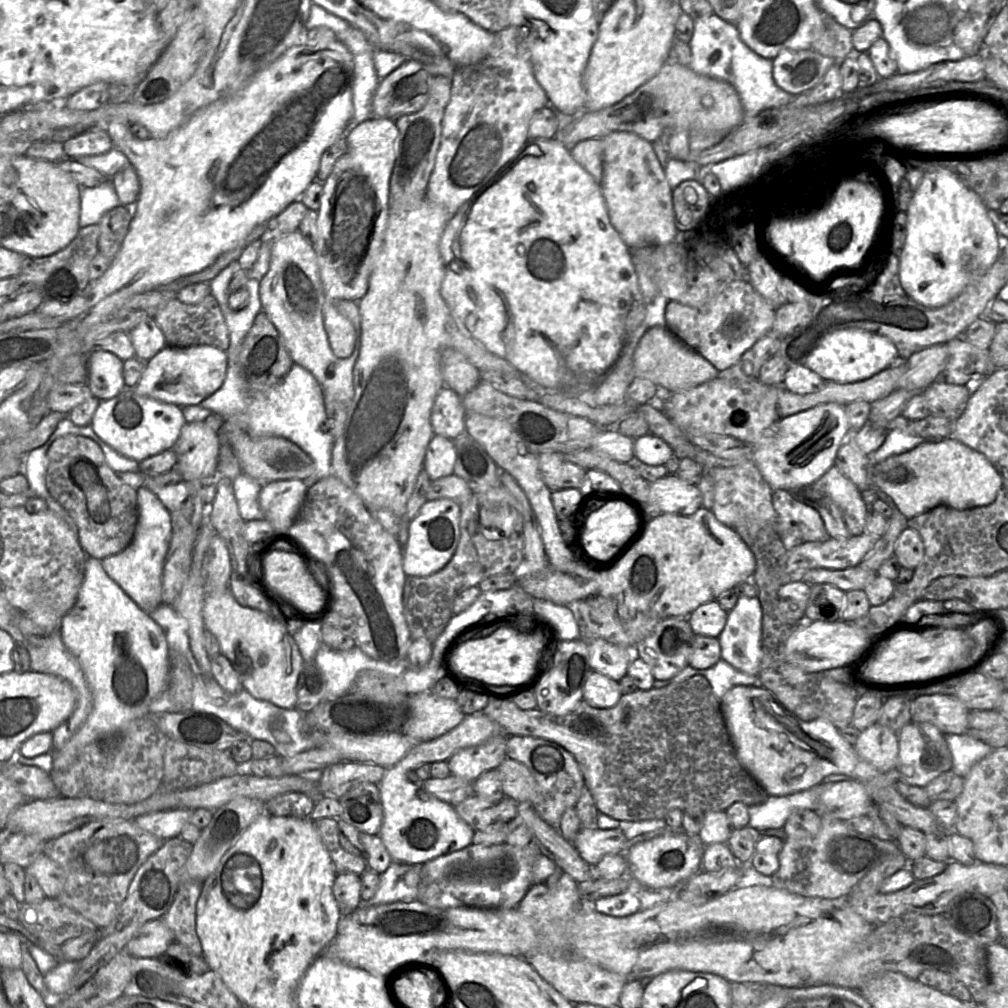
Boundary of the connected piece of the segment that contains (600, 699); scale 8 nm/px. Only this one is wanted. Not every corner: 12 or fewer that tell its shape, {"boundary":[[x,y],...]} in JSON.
{"boundary":[[591,670],[582,700],[605,709],[622,694],[619,682]]}

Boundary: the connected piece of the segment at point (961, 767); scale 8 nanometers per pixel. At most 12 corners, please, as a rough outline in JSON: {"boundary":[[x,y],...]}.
{"boundary":[[944,734],[962,779],[993,748],[965,734]]}

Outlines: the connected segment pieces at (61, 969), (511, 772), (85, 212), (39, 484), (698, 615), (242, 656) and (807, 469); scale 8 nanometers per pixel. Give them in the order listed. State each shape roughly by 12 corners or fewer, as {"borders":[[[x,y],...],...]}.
{"borders":[[[61,961],[43,975],[48,1007],[72,991],[79,961]],[[506,757],[497,769],[507,797],[531,800],[535,779]],[[111,180],[80,187],[80,228],[120,204]],[[50,442],[28,452],[21,472],[34,494],[51,497],[45,482]],[[717,600],[698,606],[688,621],[695,635],[716,637],[728,612]],[[208,592],[202,615],[244,690],[296,707],[283,620]],[[829,402],[780,418],[753,446],[770,487],[823,476],[852,431]]]}

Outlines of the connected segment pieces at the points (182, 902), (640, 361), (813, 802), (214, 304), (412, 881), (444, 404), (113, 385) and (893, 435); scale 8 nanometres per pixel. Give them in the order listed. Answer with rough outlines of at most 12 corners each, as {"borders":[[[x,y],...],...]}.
{"borders":[[[182,882],[161,917],[175,941],[203,956],[196,905],[204,882]],[[666,326],[634,352],[634,376],[677,392],[719,376]],[[819,785],[748,806],[748,825],[782,828],[799,808],[819,810]],[[212,294],[199,304],[173,298],[153,319],[169,346],[229,348]],[[392,860],[359,907],[417,900],[421,865]],[[446,385],[434,401],[434,434],[451,440],[465,431],[462,398]],[[104,350],[87,358],[86,385],[111,399],[125,388],[124,361]],[[904,429],[888,432],[868,456],[878,463],[890,456],[940,439],[912,435]]]}

